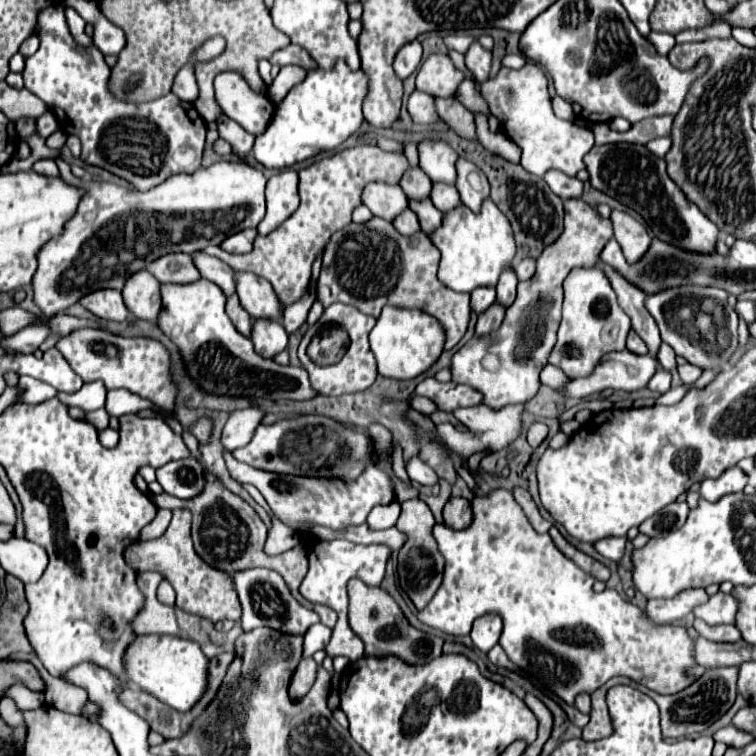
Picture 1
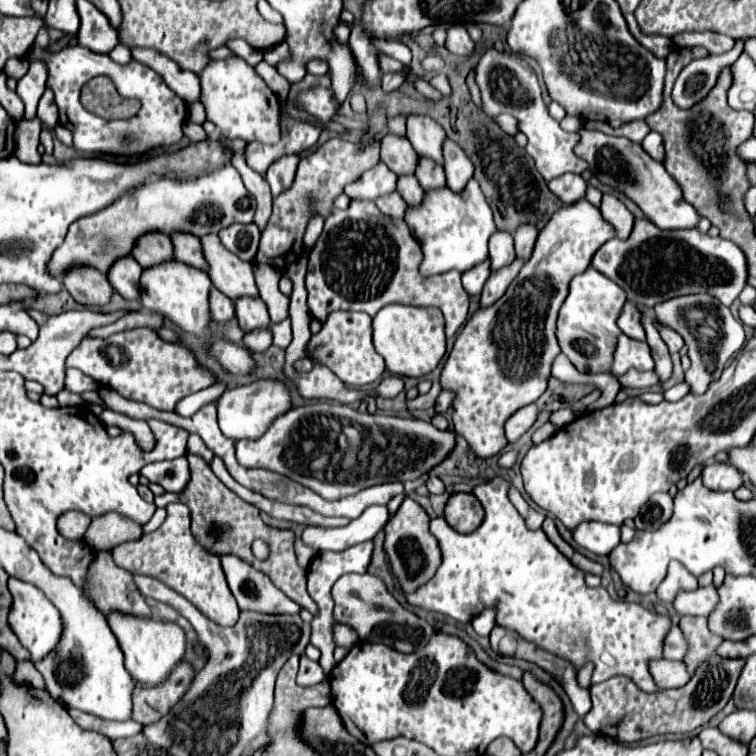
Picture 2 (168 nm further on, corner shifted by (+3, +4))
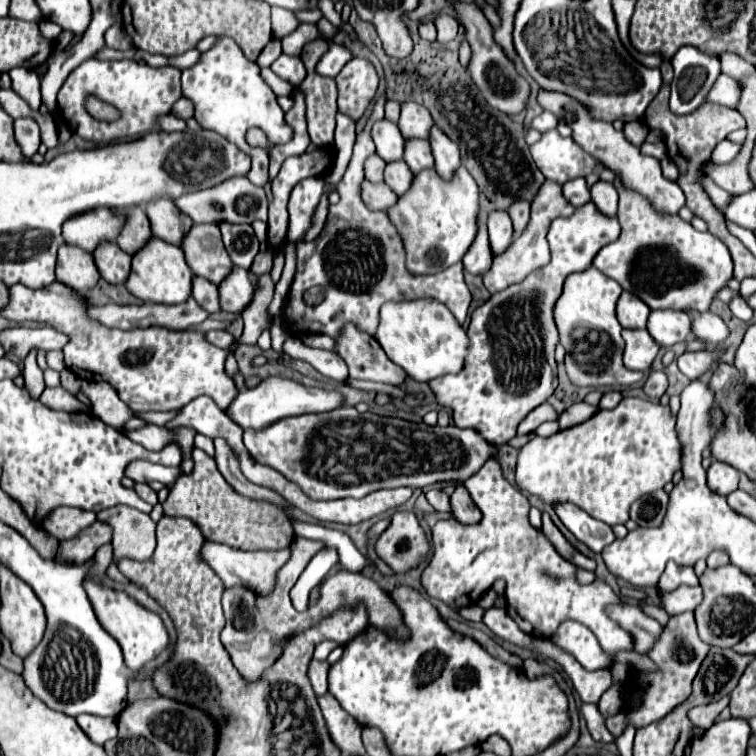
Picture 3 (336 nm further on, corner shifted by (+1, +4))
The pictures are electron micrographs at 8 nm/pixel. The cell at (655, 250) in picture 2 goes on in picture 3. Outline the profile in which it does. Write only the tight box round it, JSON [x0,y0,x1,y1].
[593,179,733,311]

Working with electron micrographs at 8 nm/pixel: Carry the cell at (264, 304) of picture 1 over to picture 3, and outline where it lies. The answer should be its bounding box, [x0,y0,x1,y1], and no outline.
[181,225,233,285]

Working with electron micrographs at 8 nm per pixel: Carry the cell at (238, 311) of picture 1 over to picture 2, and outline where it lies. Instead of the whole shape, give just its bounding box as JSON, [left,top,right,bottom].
[211,289,235,323]

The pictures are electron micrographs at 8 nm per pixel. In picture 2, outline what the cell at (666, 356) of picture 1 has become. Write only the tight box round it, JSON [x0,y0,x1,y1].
[657,325,683,353]

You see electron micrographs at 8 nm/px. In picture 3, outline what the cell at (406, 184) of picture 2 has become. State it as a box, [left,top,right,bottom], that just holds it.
[385,161,413,195]

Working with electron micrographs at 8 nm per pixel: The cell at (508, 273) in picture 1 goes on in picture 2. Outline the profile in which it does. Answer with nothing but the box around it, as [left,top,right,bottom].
[489,231,515,271]

